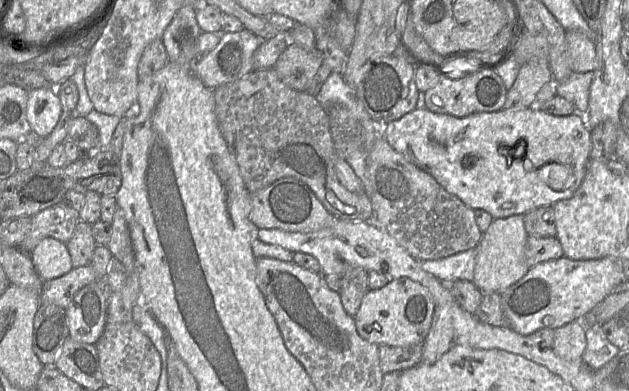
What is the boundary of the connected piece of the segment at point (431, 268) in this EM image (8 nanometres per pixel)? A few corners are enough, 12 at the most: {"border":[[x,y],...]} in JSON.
{"border":[[476,250],[416,260],[443,283],[472,282]]}

